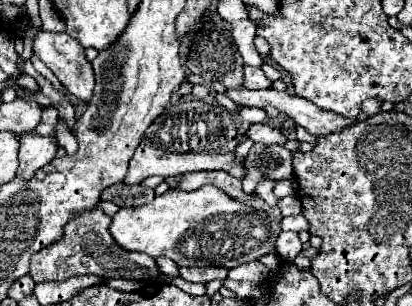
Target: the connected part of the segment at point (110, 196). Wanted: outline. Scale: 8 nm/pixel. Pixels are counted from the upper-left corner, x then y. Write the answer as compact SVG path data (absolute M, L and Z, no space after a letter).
M118 182L102 192L102 200L114 202L120 208L132 208L132 206L142 206L148 204L154 198L152 188L144 186L126 186L124 182Z

